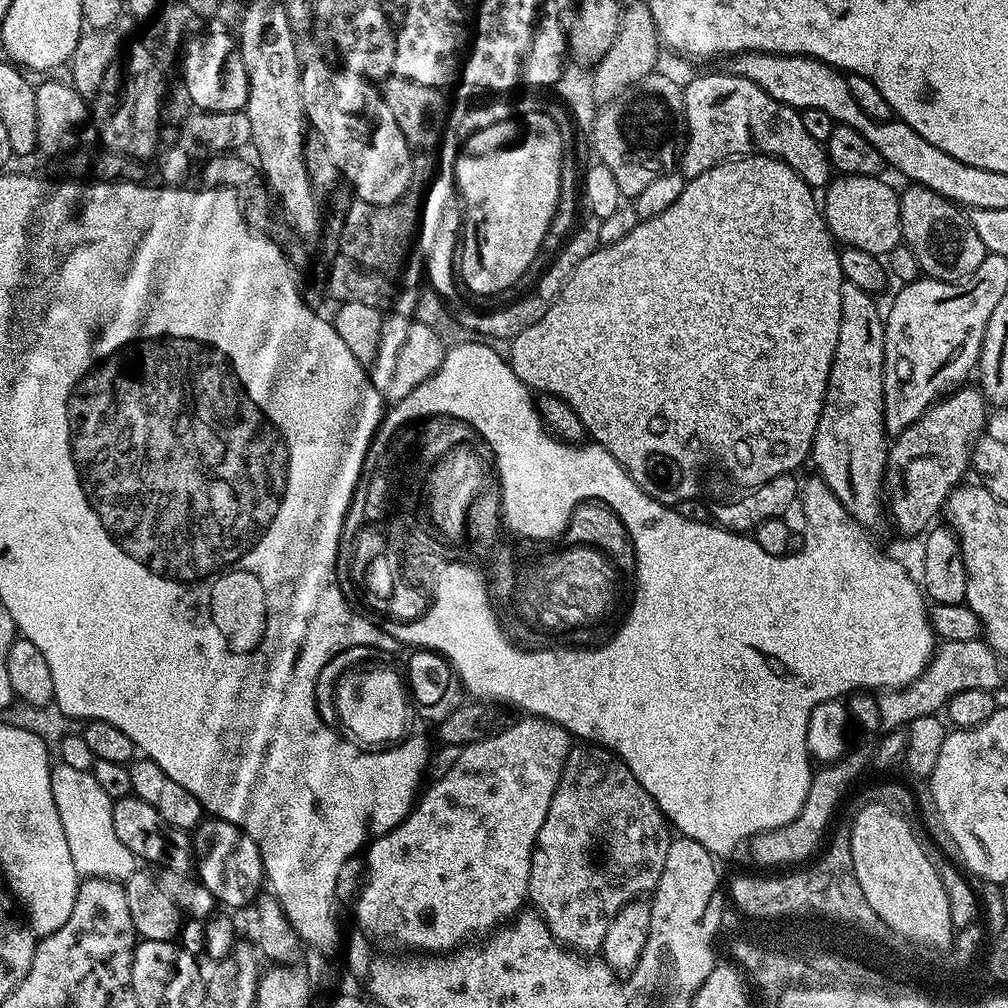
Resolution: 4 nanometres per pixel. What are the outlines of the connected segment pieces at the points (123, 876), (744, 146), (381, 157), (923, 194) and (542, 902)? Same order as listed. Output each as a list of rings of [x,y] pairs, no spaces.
[[[59,762],[52,764],[50,794],[54,794],[54,806],[58,806],[58,818],[62,818],[62,830],[66,830],[66,842],[70,846],[70,858],[74,858],[77,873],[84,878],[98,880],[127,881],[137,871],[136,855],[118,838],[114,831],[114,801],[98,786],[92,772],[74,770]]]
[[[716,72],[713,76],[700,76],[689,84],[685,83],[683,90],[684,109],[688,119],[688,142],[684,145],[684,151],[680,153],[678,168],[685,177],[691,178],[702,174],[714,166],[723,164],[729,158],[743,158],[756,153],[761,156],[770,156],[773,160],[783,160],[813,190],[819,190],[819,188],[824,190],[829,187],[834,176],[834,169],[828,163],[825,145],[819,140],[810,138],[806,126],[802,126],[802,118],[797,109],[770,98],[753,80],[747,80],[739,74],[727,76],[724,72]]]
[[[312,56],[303,61],[303,75],[301,75],[301,101],[304,104],[304,115],[307,123],[310,125],[311,131],[319,137],[319,141],[323,144],[325,151],[328,152],[330,159],[333,160],[334,166],[340,172],[341,177],[345,181],[352,183],[352,188],[356,191],[355,199],[361,204],[394,204],[398,198],[402,198],[402,194],[406,194],[406,190],[412,181],[412,157],[414,155],[409,148],[406,138],[402,134],[402,130],[398,130],[398,122],[394,122],[394,113],[391,112],[390,106],[386,106],[383,95],[379,91],[376,92],[367,84],[365,77],[358,72],[350,72],[347,67],[331,68],[326,61],[320,56]]]
[[[919,186],[900,196],[900,235],[903,243],[916,256],[921,273],[933,280],[964,280],[974,274],[978,266],[982,266],[986,255],[982,238],[974,234],[971,224],[961,211],[953,208],[935,192]]]
[[[591,742],[573,746],[568,751],[568,757],[562,770],[562,778],[554,790],[554,798],[550,798],[550,810],[546,810],[546,822],[542,822],[542,830],[538,830],[536,849],[532,851],[532,861],[530,862],[528,900],[533,909],[543,910],[544,916],[547,917],[550,925],[549,931],[552,934],[553,941],[559,942],[569,949],[582,948],[582,950],[589,950],[593,944],[597,944],[597,941],[600,940],[604,933],[603,919],[611,911],[619,908],[623,904],[623,900],[627,899],[627,896],[633,895],[635,891],[640,889],[650,888],[656,882],[656,876],[659,876],[660,866],[666,861],[673,839],[674,836],[670,831],[668,819],[664,817],[664,811],[656,804],[656,799],[650,794],[646,794],[646,790],[640,785],[638,778],[634,778],[632,771],[625,766],[623,760],[615,752]]]

